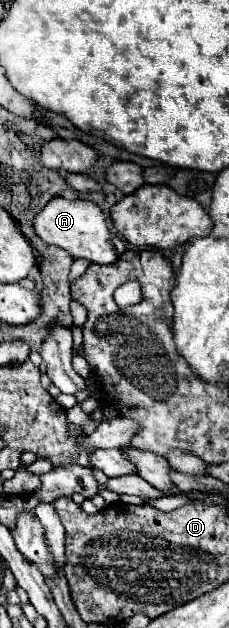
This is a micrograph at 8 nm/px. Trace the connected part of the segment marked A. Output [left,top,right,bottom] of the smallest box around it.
[33,196,119,264]

